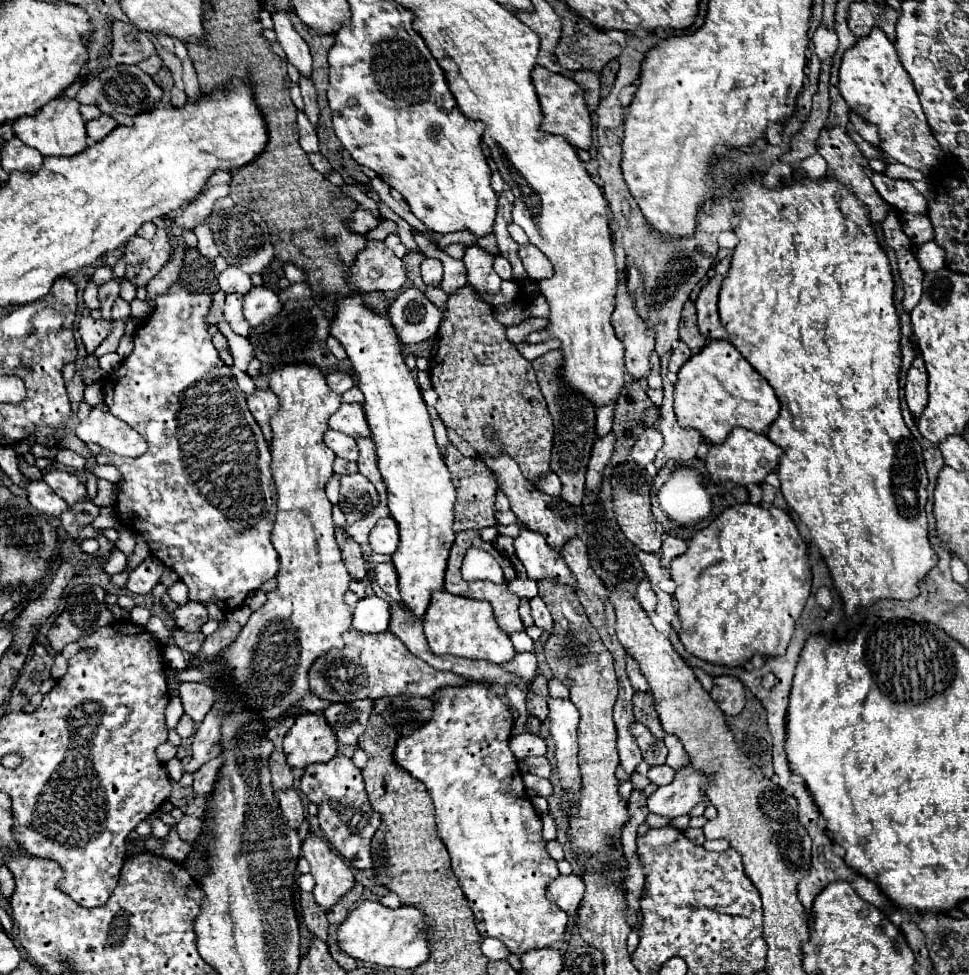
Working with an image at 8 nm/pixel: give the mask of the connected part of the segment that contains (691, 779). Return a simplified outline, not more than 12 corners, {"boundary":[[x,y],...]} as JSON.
{"boundary":[[677,770],[647,798],[653,814],[677,818],[705,798],[707,776]]}

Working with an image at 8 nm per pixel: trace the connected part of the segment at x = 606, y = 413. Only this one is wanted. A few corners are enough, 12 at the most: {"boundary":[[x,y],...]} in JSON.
{"boundary":[[615,402],[597,408],[597,436],[611,430]]}

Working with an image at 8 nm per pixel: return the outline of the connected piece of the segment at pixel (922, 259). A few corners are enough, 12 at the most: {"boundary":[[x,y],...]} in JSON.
{"boundary":[[935,242],[915,248],[923,272],[943,268],[943,250]]}

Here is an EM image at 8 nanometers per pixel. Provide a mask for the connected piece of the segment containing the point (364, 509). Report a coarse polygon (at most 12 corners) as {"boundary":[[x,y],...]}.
{"boundary":[[363,474],[341,478],[347,524],[379,504],[375,486]]}

